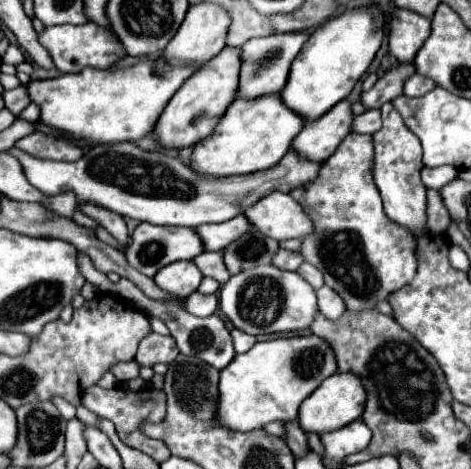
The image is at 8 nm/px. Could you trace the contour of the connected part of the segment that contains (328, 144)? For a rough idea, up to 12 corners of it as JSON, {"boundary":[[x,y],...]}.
{"boundary":[[344,99],[306,123],[292,147],[326,161],[352,133],[352,103]]}

